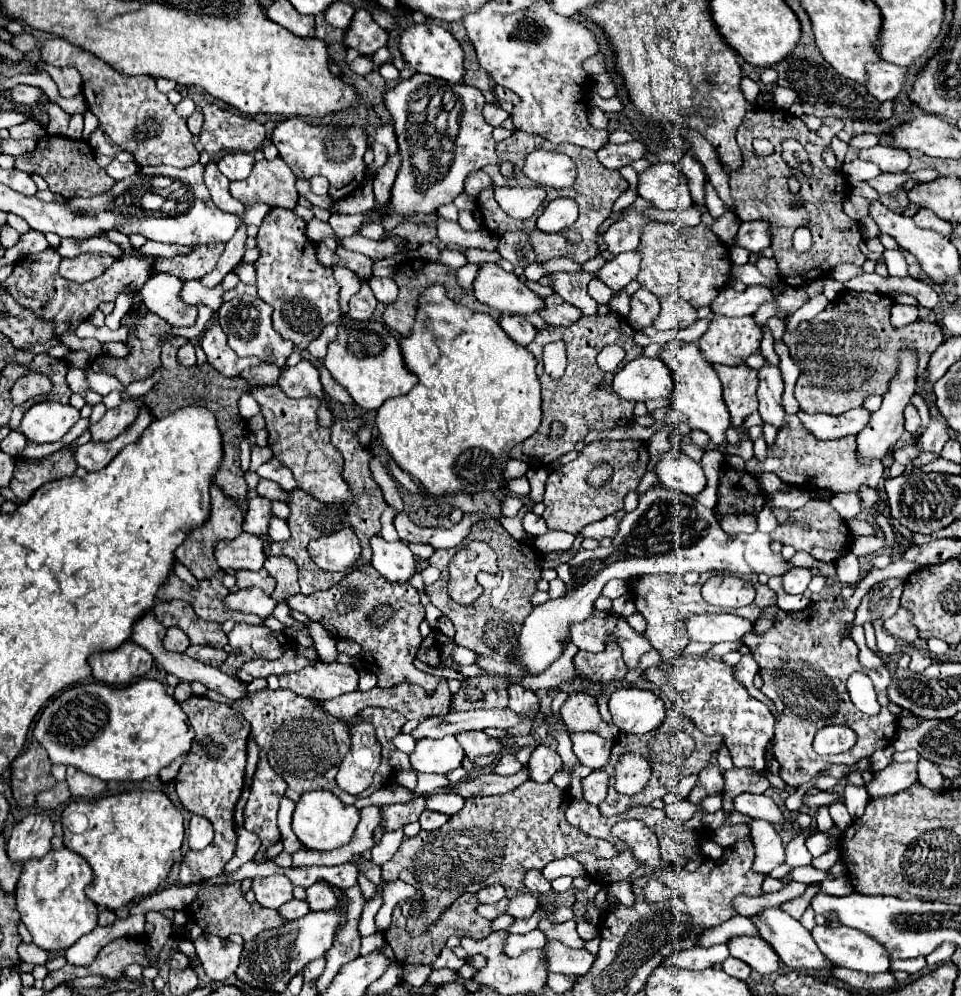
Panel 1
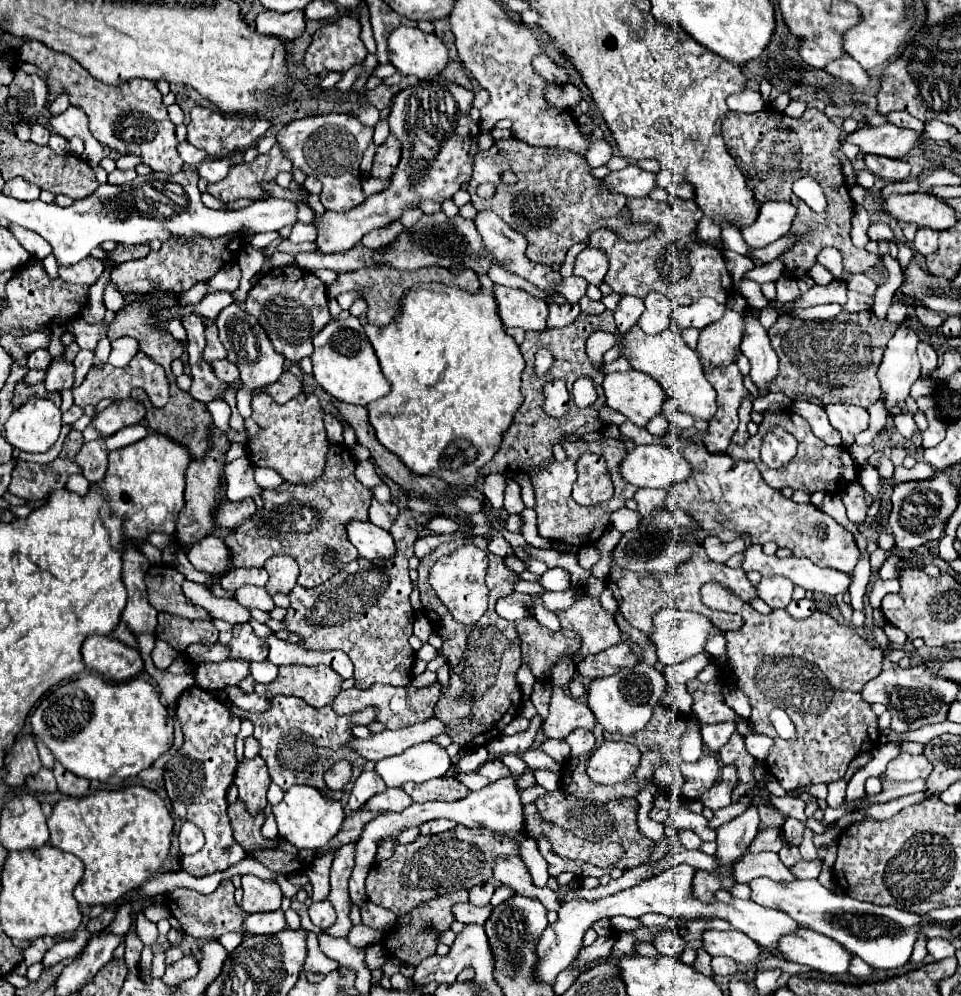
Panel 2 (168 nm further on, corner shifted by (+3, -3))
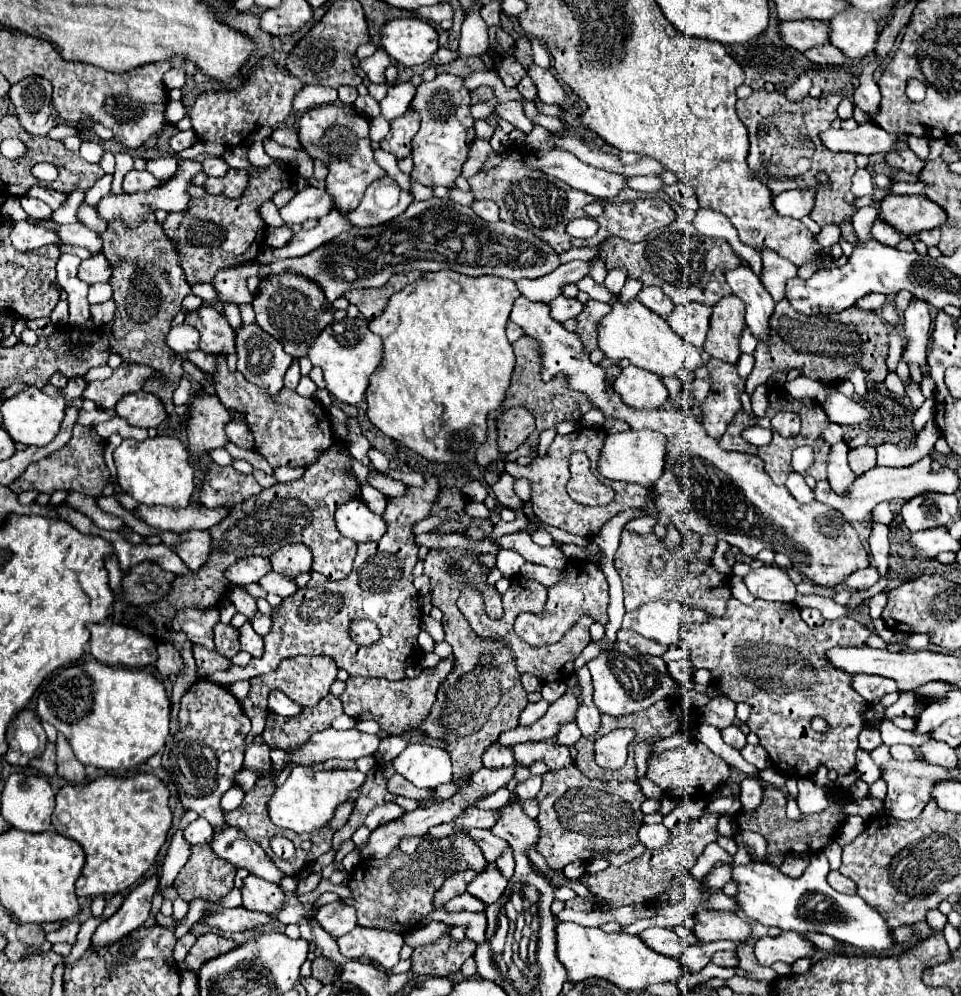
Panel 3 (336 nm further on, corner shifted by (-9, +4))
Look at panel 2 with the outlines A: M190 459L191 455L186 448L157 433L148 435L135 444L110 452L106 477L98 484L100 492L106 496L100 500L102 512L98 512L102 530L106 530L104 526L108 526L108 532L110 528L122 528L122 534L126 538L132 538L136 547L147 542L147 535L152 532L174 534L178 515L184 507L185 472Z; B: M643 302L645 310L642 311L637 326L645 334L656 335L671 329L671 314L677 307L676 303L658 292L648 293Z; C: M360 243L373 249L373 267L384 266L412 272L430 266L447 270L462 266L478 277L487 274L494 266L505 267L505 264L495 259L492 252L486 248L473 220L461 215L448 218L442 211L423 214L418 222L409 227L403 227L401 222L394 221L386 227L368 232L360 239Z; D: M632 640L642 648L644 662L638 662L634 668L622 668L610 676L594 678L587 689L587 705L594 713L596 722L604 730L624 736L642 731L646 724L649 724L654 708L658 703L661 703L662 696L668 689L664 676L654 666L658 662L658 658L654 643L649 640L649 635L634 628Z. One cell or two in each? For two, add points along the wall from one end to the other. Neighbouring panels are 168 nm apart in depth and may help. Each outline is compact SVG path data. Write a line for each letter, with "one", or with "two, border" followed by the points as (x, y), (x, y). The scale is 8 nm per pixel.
A: one
B: one
C: two, border (403, 227), (391, 242), (373, 249)
D: one

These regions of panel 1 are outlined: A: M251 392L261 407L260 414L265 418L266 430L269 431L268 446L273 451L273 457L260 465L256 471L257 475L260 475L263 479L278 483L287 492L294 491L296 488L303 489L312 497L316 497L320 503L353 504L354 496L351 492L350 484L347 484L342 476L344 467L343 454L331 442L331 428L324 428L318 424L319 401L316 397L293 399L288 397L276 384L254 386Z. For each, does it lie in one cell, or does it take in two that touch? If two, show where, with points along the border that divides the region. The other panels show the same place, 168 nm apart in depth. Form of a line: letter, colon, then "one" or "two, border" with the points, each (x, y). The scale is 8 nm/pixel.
A: two, border (273, 456), (290, 471), (298, 487)

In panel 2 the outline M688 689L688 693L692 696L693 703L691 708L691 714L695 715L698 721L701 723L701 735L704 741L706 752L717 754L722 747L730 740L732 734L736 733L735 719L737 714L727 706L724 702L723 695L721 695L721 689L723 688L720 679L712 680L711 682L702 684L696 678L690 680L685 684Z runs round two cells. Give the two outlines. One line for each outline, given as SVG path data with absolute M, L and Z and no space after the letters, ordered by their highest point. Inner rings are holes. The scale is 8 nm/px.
M696 678L685 684L693 703L691 714L695 715L701 725L735 721L737 714L724 702L720 679L702 684Z
M733 721L701 725L701 735L704 741L706 752L717 754L722 747L730 740L732 734L736 733L736 726Z

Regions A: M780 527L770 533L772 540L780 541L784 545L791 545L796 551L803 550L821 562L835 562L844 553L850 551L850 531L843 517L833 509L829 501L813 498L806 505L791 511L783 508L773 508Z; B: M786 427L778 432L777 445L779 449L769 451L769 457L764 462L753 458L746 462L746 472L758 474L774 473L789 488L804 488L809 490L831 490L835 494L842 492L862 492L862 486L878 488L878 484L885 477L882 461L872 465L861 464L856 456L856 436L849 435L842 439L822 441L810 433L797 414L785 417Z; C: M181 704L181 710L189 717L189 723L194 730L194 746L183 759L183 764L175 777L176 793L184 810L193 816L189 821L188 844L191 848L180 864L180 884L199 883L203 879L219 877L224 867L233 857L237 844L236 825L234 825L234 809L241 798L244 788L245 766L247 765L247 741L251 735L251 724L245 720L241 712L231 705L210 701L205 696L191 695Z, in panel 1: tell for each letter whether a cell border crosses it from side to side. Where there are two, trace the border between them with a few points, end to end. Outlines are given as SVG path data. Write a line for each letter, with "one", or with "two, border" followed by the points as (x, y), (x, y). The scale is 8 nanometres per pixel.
A: one
B: one
C: two, border (193, 814), (201, 814), (212, 824), (213, 837), (202, 849), (190, 850)

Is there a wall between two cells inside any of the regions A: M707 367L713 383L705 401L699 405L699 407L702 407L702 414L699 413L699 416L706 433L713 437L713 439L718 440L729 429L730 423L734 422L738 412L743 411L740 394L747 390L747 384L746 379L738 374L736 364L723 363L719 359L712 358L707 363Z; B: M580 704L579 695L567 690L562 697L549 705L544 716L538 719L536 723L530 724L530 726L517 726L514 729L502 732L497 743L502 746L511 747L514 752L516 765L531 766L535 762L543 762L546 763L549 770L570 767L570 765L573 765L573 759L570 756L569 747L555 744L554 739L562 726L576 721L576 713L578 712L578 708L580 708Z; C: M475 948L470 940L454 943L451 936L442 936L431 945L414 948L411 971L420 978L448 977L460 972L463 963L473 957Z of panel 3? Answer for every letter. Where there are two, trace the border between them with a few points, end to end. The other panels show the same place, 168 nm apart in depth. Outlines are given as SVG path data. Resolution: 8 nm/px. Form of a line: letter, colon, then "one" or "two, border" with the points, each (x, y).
A: one
B: two, border (553, 741), (550, 739), (526, 741), (514, 744), (511, 747)
C: one

